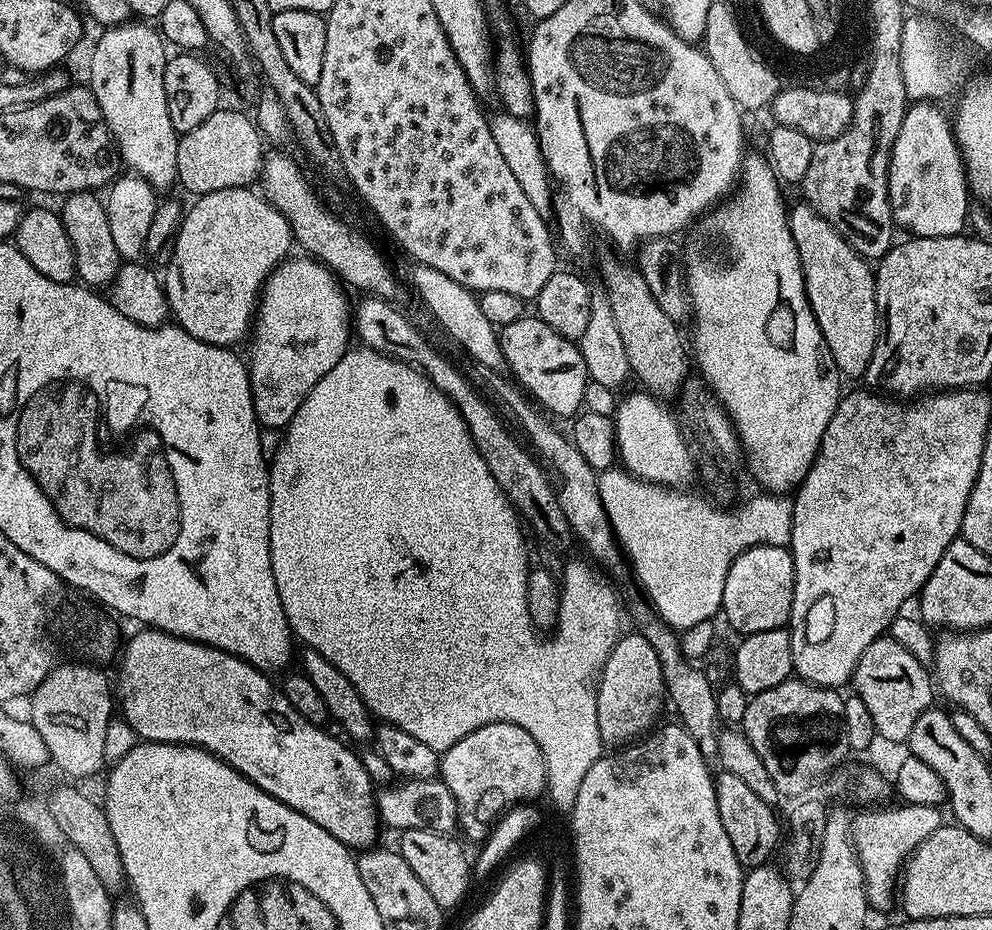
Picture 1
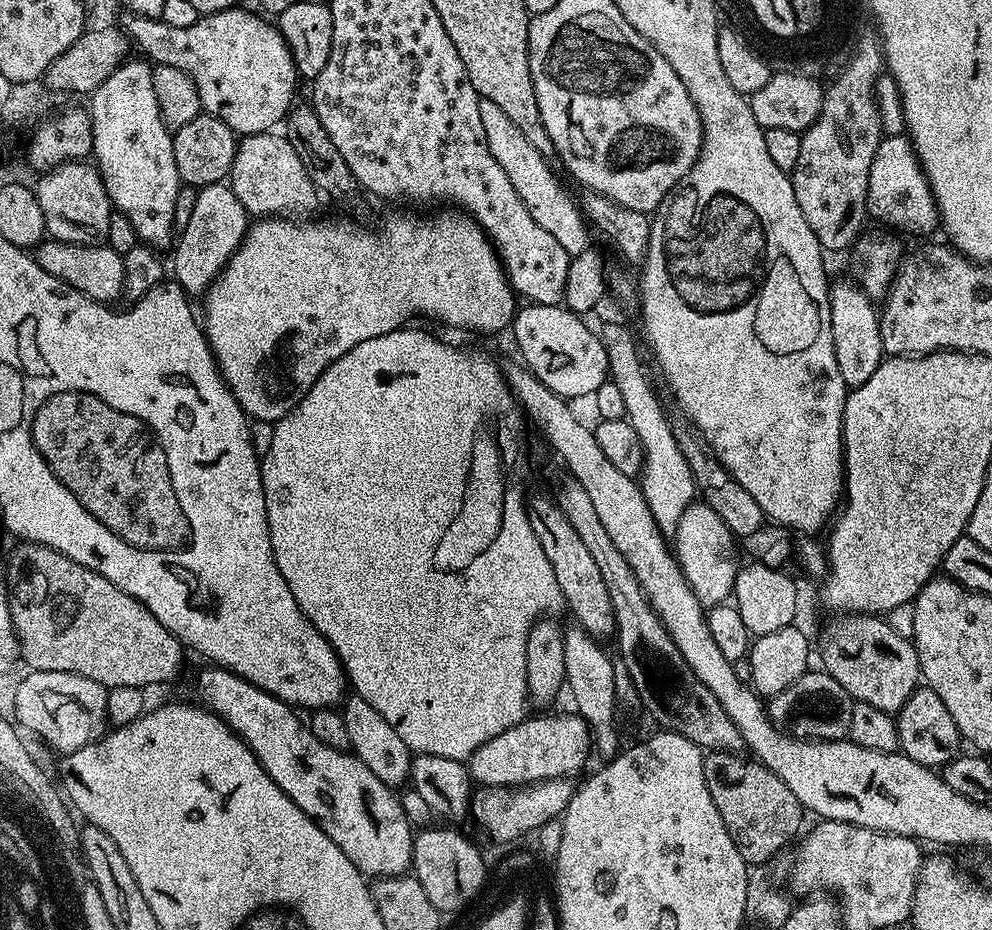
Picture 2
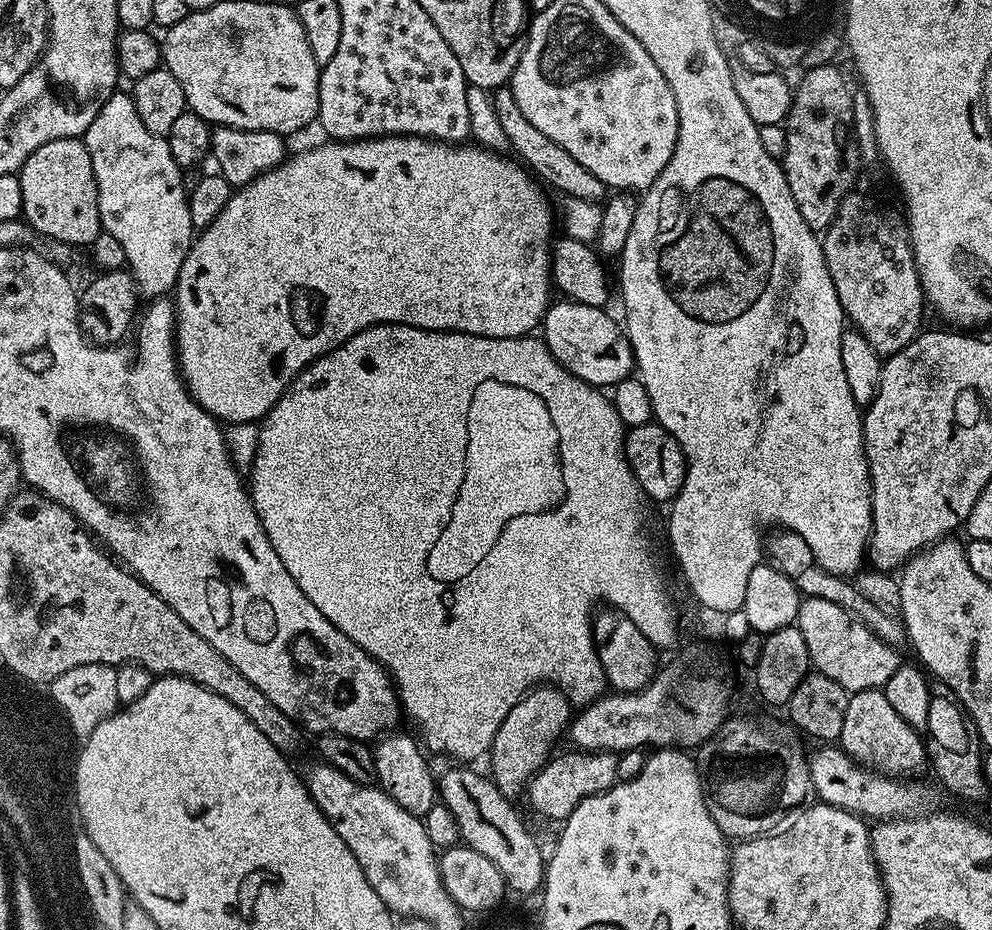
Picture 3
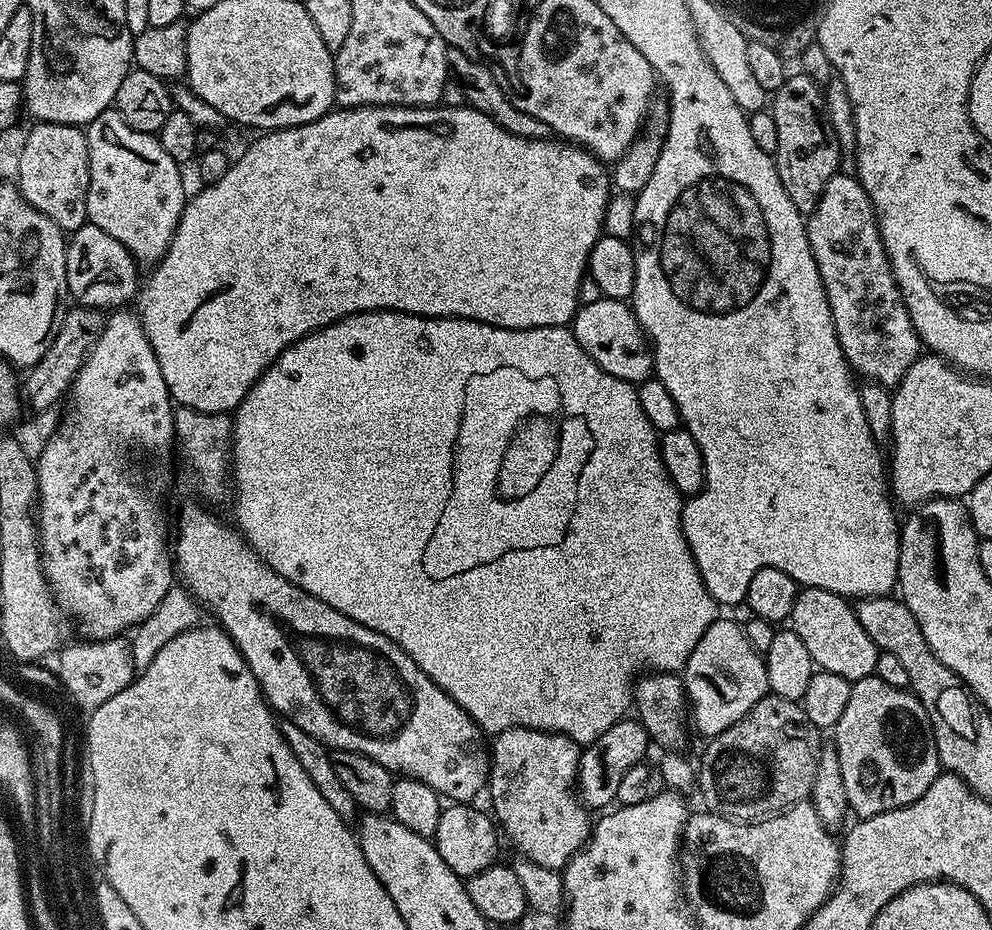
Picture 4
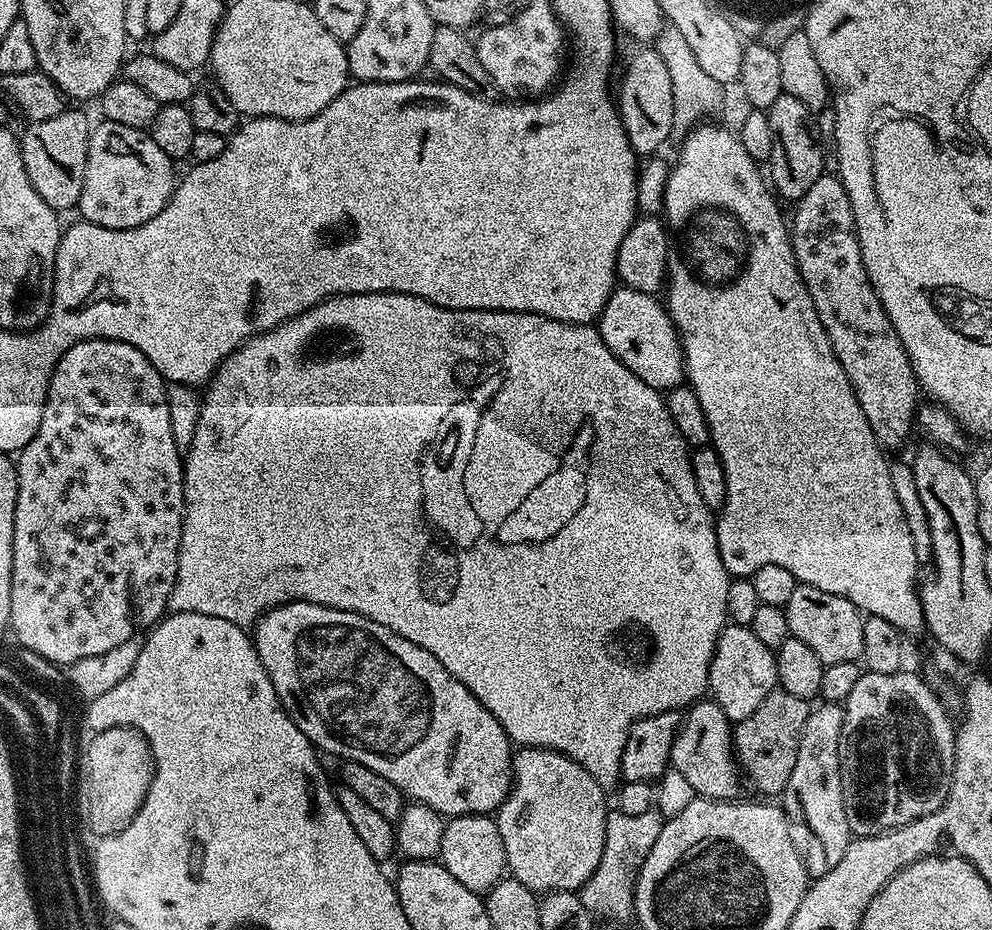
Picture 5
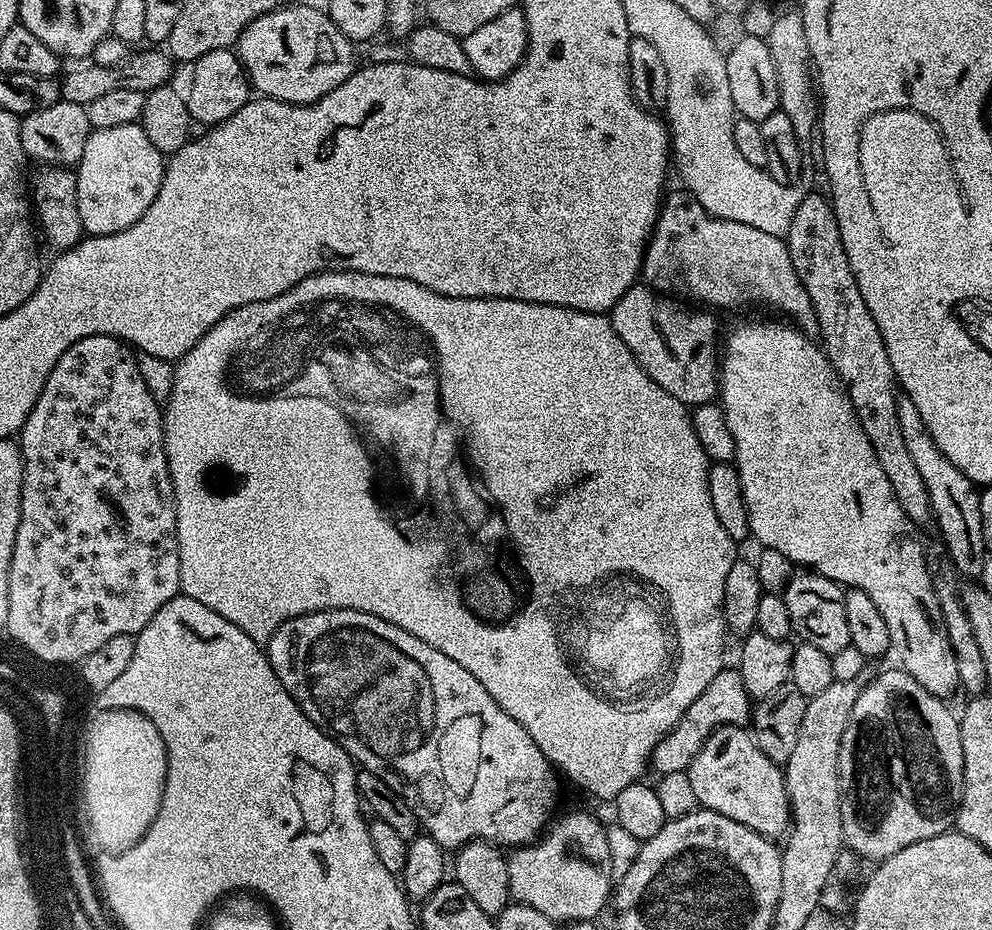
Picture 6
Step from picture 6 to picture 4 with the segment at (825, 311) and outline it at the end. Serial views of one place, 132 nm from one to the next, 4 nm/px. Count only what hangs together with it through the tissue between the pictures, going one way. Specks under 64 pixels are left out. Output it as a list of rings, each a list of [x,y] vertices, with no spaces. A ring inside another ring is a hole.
[[[838,174],[826,182],[818,206],[807,217],[808,241],[818,262],[818,274],[830,302],[830,314],[834,318],[834,330],[844,351],[844,357],[857,377],[867,378],[873,384],[892,390],[902,382],[906,370],[922,354],[920,335],[910,322],[906,302],[892,273],[884,243],[880,237],[880,227],[876,225],[876,208],[870,202],[866,190],[855,175]]]

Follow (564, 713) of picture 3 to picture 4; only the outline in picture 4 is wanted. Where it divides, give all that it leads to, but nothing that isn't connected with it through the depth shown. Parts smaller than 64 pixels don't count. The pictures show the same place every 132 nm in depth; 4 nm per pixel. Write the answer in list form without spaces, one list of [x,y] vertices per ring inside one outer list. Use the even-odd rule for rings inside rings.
[[[508,728],[495,733],[493,740],[486,796],[492,799],[490,812],[499,831],[508,835],[523,859],[563,869],[590,835],[590,812],[580,803],[576,786],[581,745],[561,732],[533,728]]]

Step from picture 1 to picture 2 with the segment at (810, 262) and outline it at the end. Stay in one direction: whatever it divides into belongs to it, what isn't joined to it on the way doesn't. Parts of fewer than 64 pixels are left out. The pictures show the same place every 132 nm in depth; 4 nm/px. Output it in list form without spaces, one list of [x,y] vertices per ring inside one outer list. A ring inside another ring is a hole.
[[[845,278],[828,289],[830,298],[830,326],[834,338],[834,358],[838,358],[838,370],[842,373],[842,382],[850,390],[862,386],[874,370],[878,370],[880,361],[886,353],[882,346],[880,318],[874,301],[865,294],[851,279]]]

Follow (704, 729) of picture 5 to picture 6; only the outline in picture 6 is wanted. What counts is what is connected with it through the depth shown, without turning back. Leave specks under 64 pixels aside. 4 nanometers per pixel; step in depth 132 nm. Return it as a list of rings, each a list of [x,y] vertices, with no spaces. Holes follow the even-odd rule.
[[[725,724],[717,728],[698,750],[687,774],[699,807],[726,814],[726,818],[734,818],[734,822],[742,822],[742,826],[769,838],[787,833],[792,807],[788,804],[784,769],[762,754],[747,727]]]

